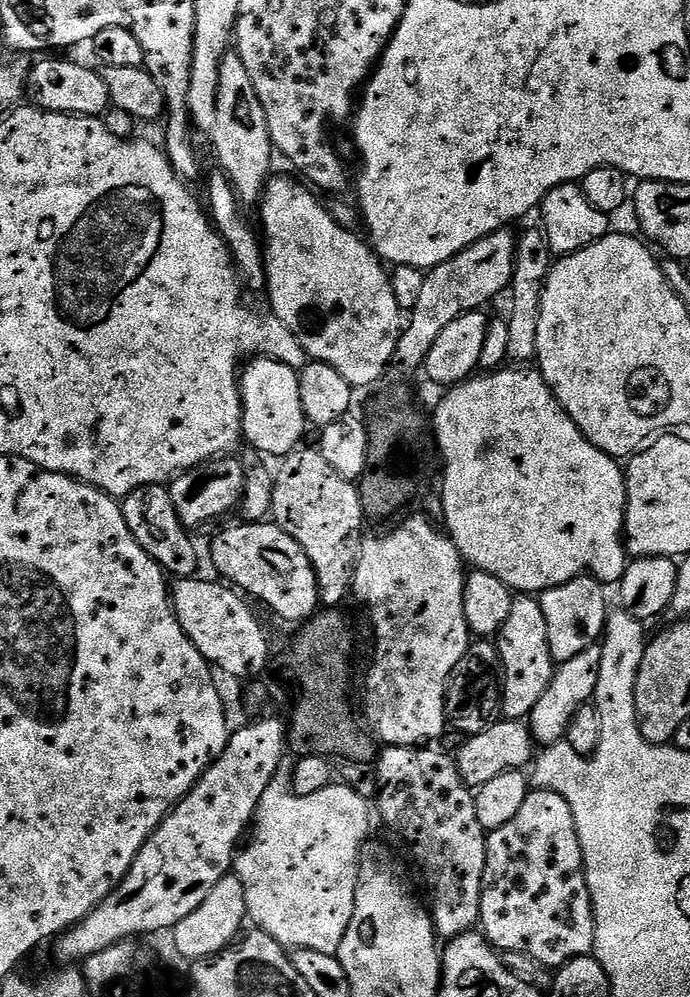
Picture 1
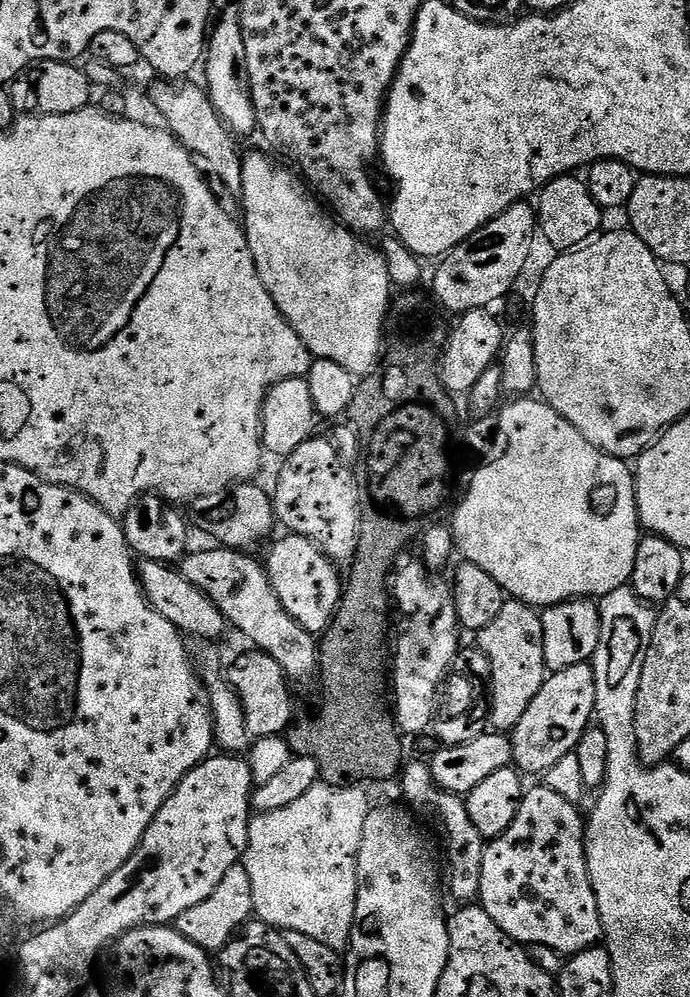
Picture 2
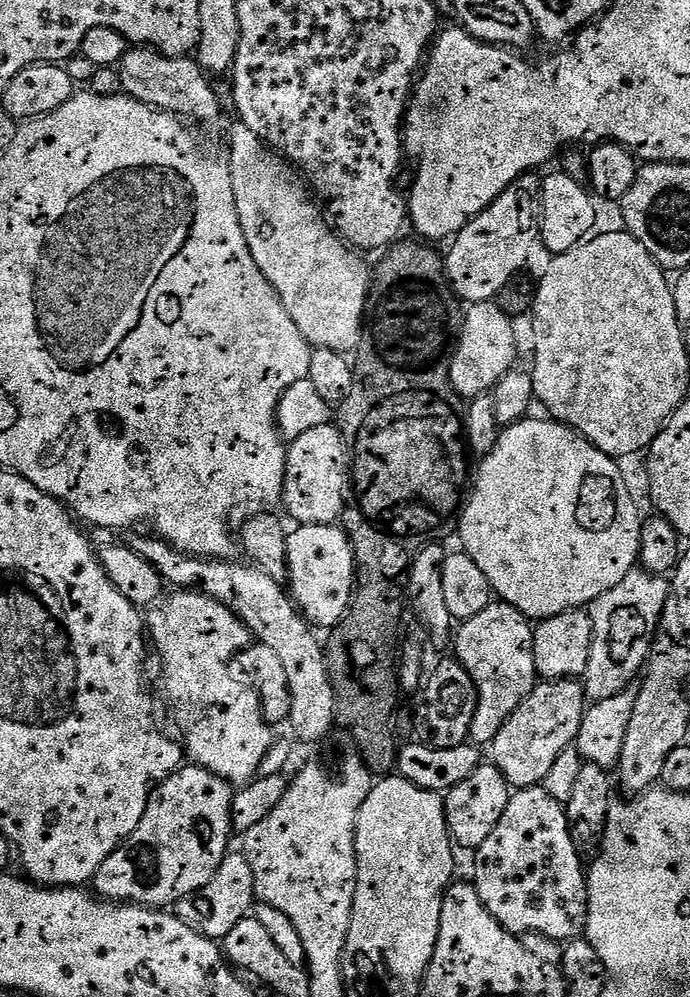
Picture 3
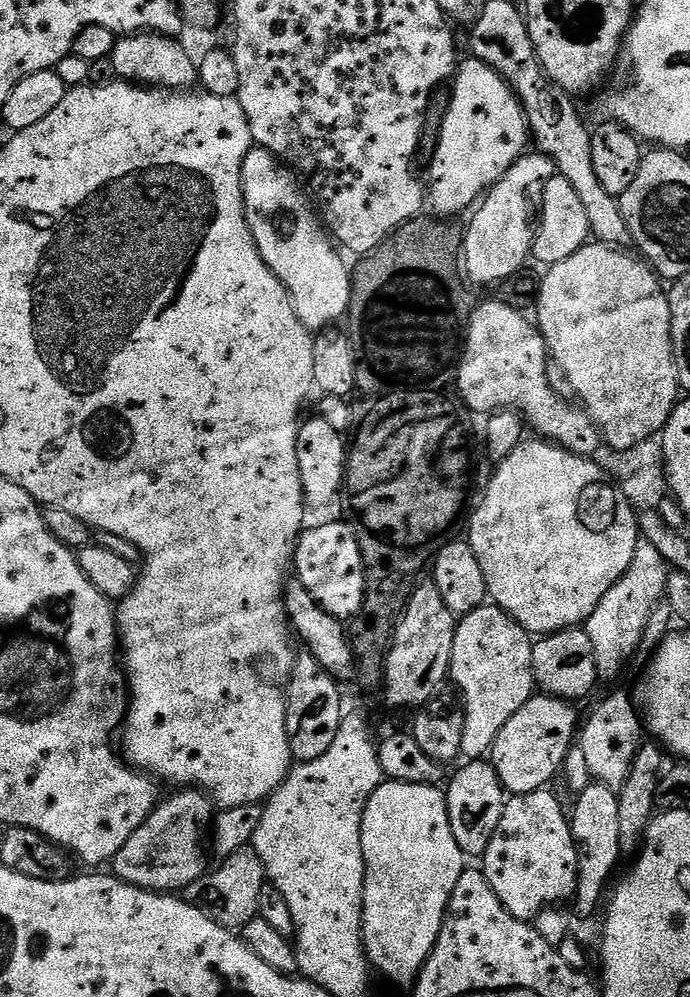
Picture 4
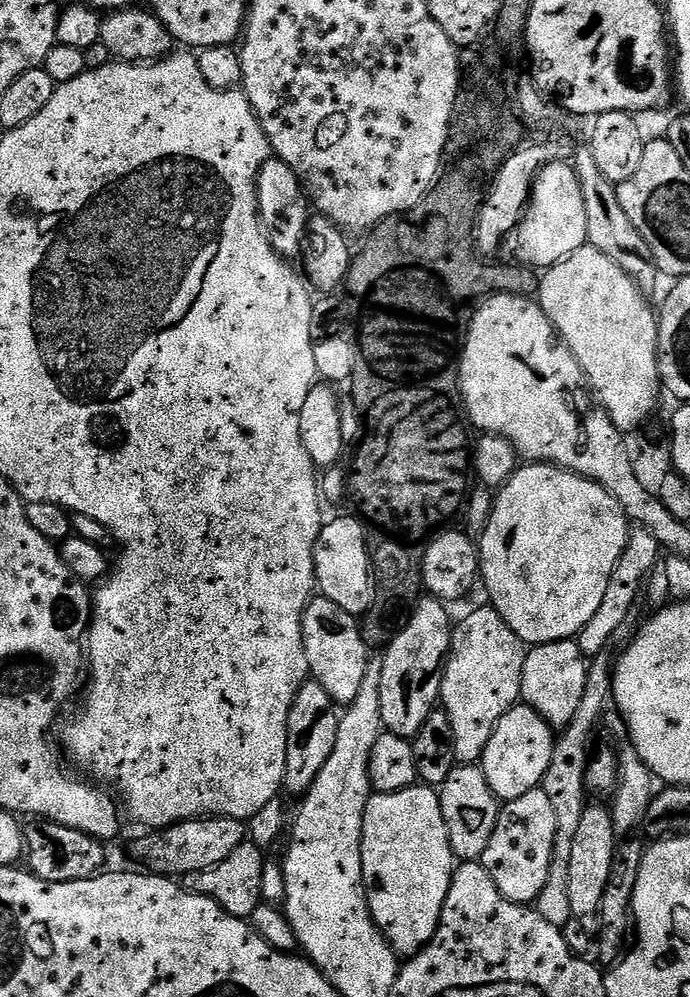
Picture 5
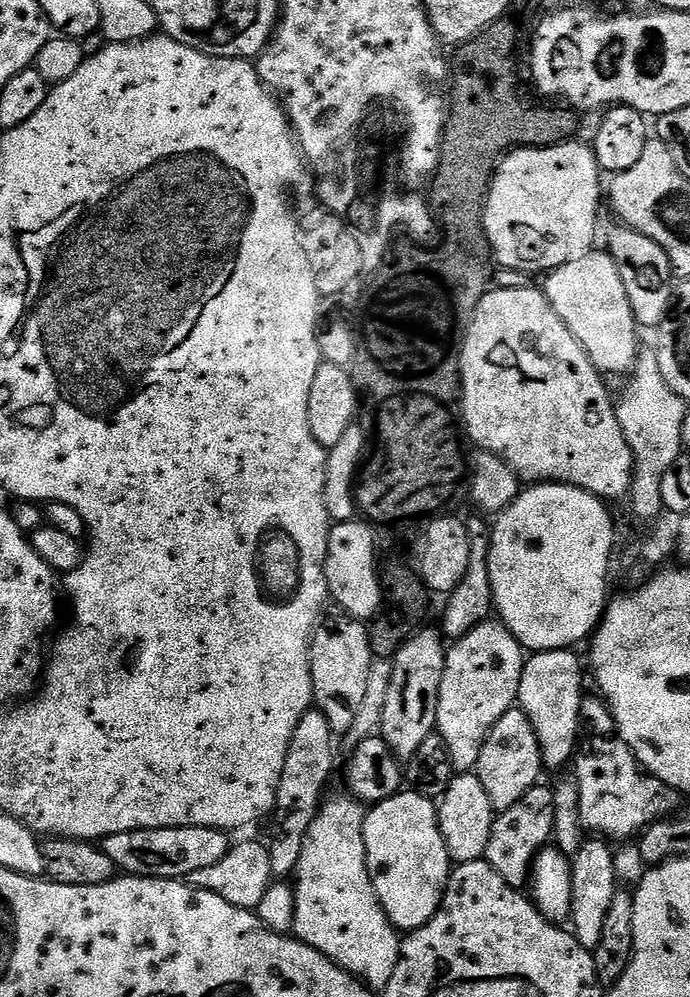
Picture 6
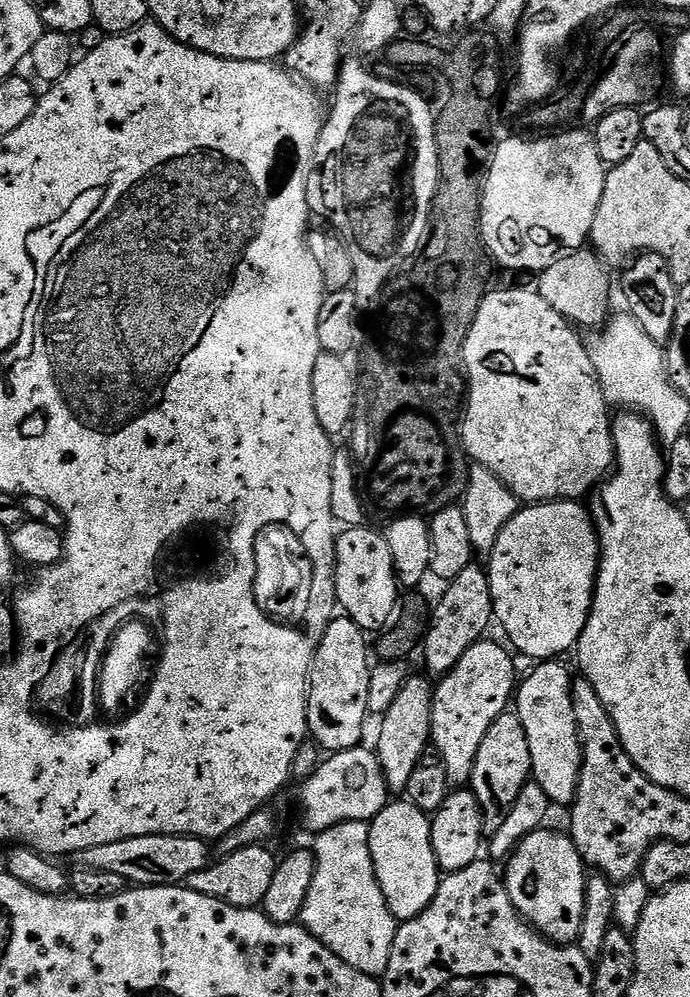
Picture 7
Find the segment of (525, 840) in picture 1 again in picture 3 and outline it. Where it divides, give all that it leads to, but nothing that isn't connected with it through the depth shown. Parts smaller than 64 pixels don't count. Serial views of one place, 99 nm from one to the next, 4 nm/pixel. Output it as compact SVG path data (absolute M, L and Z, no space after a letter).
M521 788L509 799L498 826L478 850L480 880L475 885L506 931L538 932L555 941L571 942L583 937L588 926L586 864L584 868L580 861L581 849L572 836L565 805L546 789Z

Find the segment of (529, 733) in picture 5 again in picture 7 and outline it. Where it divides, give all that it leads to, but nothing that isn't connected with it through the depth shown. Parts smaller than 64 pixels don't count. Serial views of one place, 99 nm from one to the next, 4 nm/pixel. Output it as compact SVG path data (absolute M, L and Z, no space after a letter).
M506 711L494 718L494 726L486 730L486 738L482 738L482 746L478 746L478 758L474 762L470 781L470 791L476 795L476 801L480 803L485 833L495 834L502 830L506 814L510 814L522 786L529 783L531 774L532 759L530 742L526 742L526 730L515 711Z

